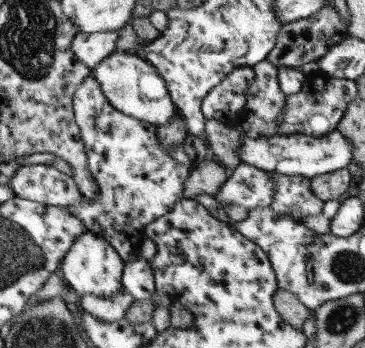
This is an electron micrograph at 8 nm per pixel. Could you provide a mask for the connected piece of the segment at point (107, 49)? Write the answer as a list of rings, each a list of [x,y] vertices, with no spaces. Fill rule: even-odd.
[[[99,31],[95,33],[77,32],[70,43],[75,60],[91,69],[111,55],[115,50],[117,32]]]

